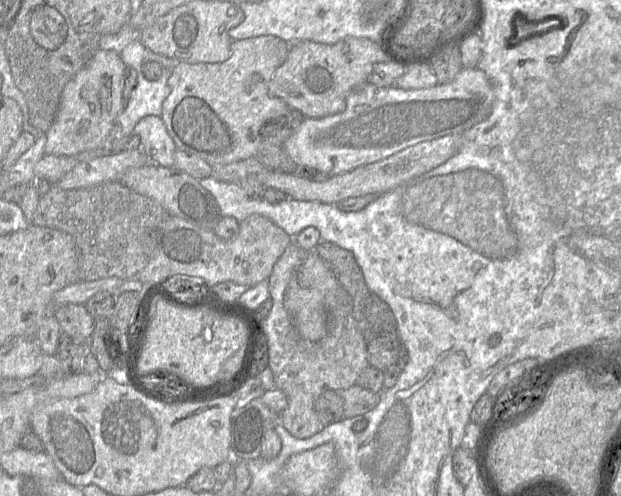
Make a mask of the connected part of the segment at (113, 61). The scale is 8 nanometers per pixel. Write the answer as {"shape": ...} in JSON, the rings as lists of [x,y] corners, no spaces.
{"shape":[[[98,50],[91,61],[65,86],[54,123],[45,133],[45,153],[77,156],[102,147],[113,137],[117,117],[123,110],[123,89],[127,66],[119,53]]]}

